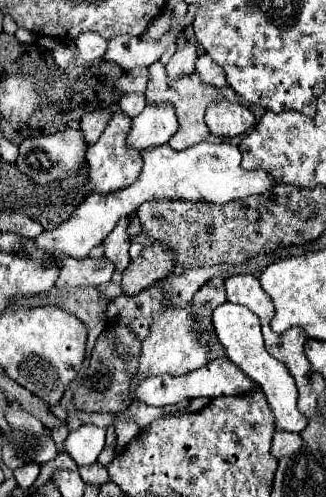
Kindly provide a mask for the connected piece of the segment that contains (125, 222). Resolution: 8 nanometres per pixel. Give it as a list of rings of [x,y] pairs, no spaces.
[[[129,215],[129,217],[123,217],[119,223],[117,223],[117,227],[109,233],[109,237],[101,243],[103,247],[105,247],[105,257],[117,267],[117,269],[125,269],[127,265],[129,265],[129,261],[131,261],[131,257],[129,257],[129,235],[127,235],[127,227],[129,227],[129,219],[131,219],[133,215]]]

